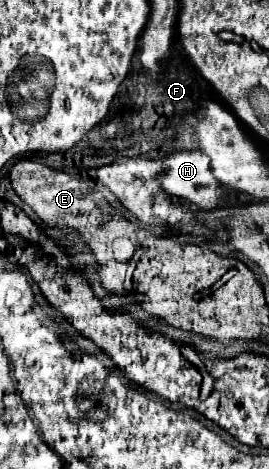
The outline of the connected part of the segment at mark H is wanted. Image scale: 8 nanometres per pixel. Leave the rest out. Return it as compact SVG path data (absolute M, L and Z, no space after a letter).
M173 151L173 153L167 153L163 157L157 159L161 165L165 165L167 169L161 171L155 181L165 189L165 193L169 195L177 195L177 197L183 197L191 203L195 203L199 209L203 211L209 211L217 205L221 205L221 197L225 195L225 189L219 185L219 181L211 175L211 167L209 167L209 159L203 157L203 153L199 151Z

